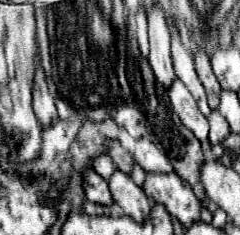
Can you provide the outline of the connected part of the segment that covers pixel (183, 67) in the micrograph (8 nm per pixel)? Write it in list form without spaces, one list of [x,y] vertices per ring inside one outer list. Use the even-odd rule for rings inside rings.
[[[175,25],[171,27],[171,55],[173,55],[173,67],[175,67],[175,73],[177,73],[177,79],[181,79],[183,85],[191,91],[191,95],[195,97],[201,113],[205,117],[209,117],[211,115],[211,107],[207,103],[207,95],[203,91],[203,85],[199,83],[199,77],[195,75],[193,55],[181,45],[179,31],[177,31]]]

